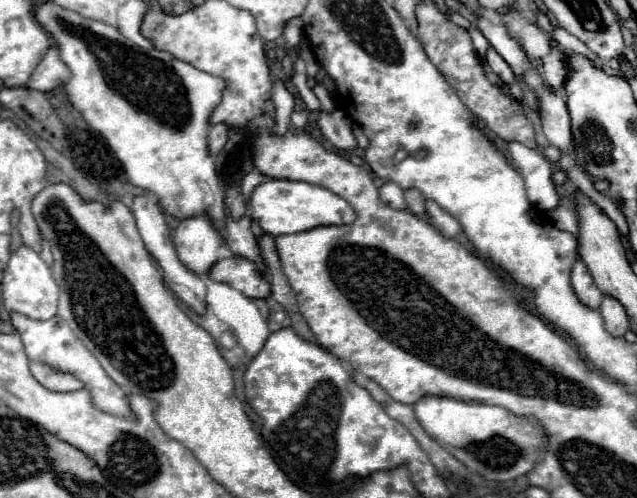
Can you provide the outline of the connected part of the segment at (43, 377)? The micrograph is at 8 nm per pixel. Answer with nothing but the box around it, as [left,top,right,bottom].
[31,361,85,391]

